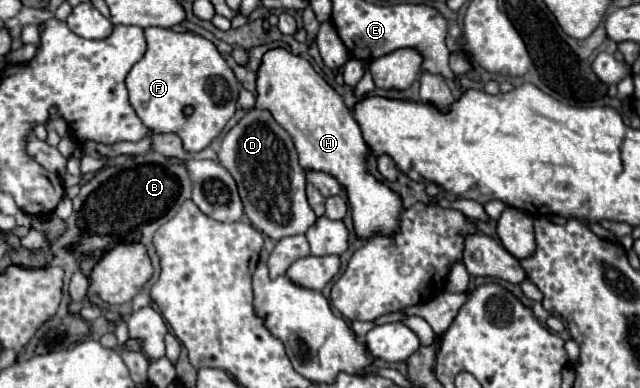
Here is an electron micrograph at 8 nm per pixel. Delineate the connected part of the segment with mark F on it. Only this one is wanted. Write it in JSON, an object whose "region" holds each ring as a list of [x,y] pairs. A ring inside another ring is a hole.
{"region":[[[145,28],[145,38],[147,52],[127,74],[129,102],[149,130],[173,132],[181,138],[183,150],[201,152],[233,118],[241,86],[207,38],[169,28]],[[185,106],[191,106],[193,114],[185,114]]]}

